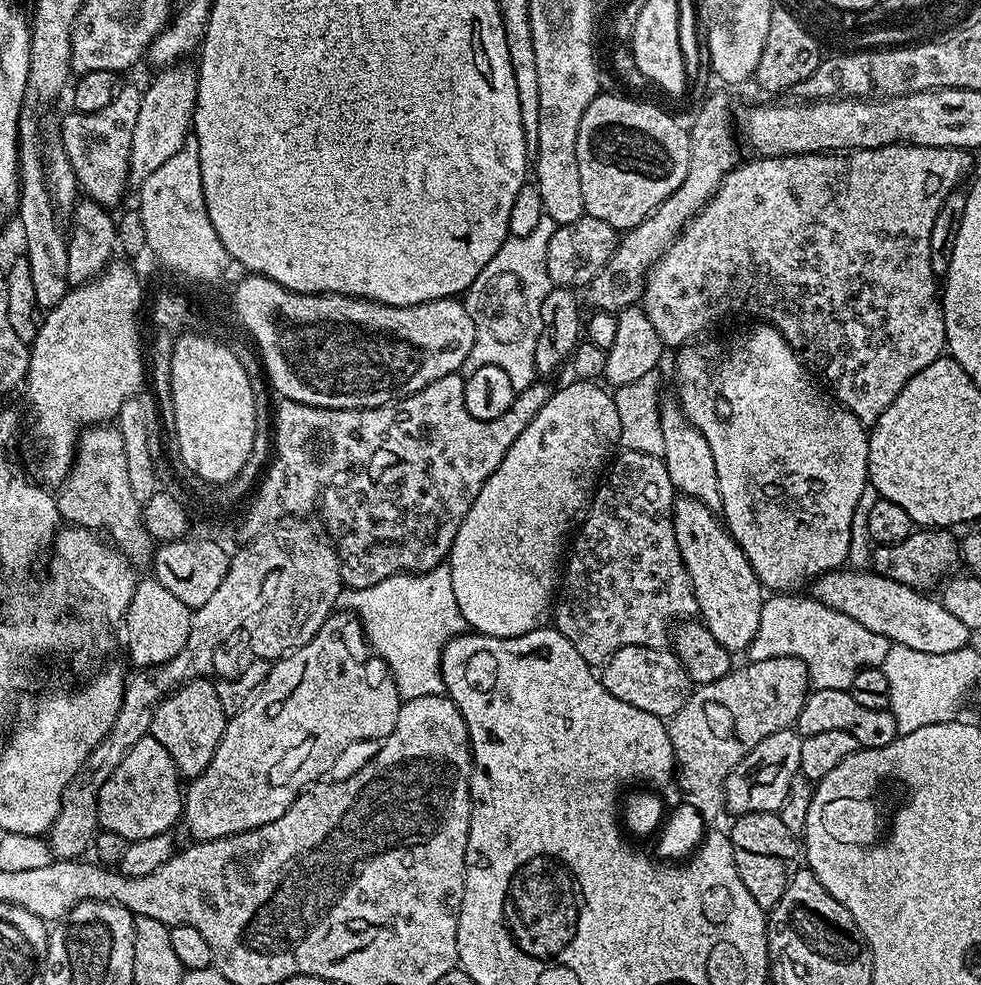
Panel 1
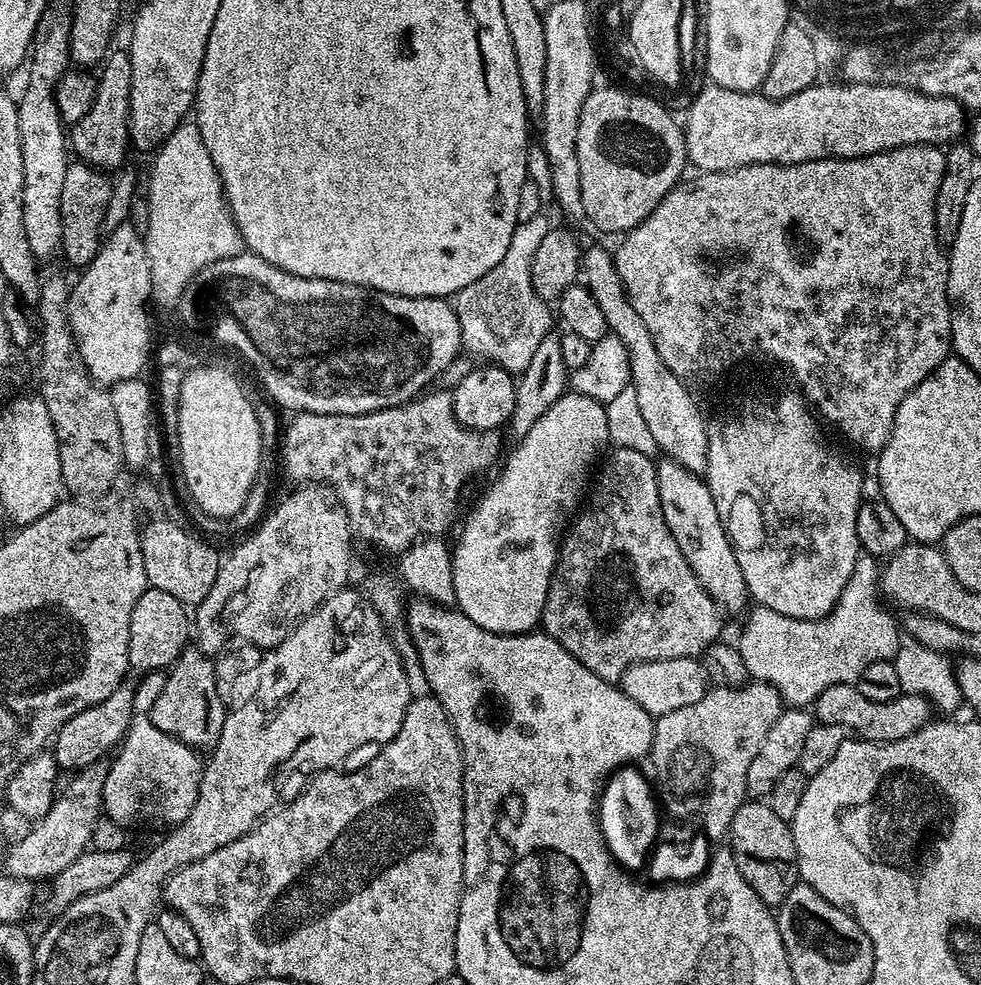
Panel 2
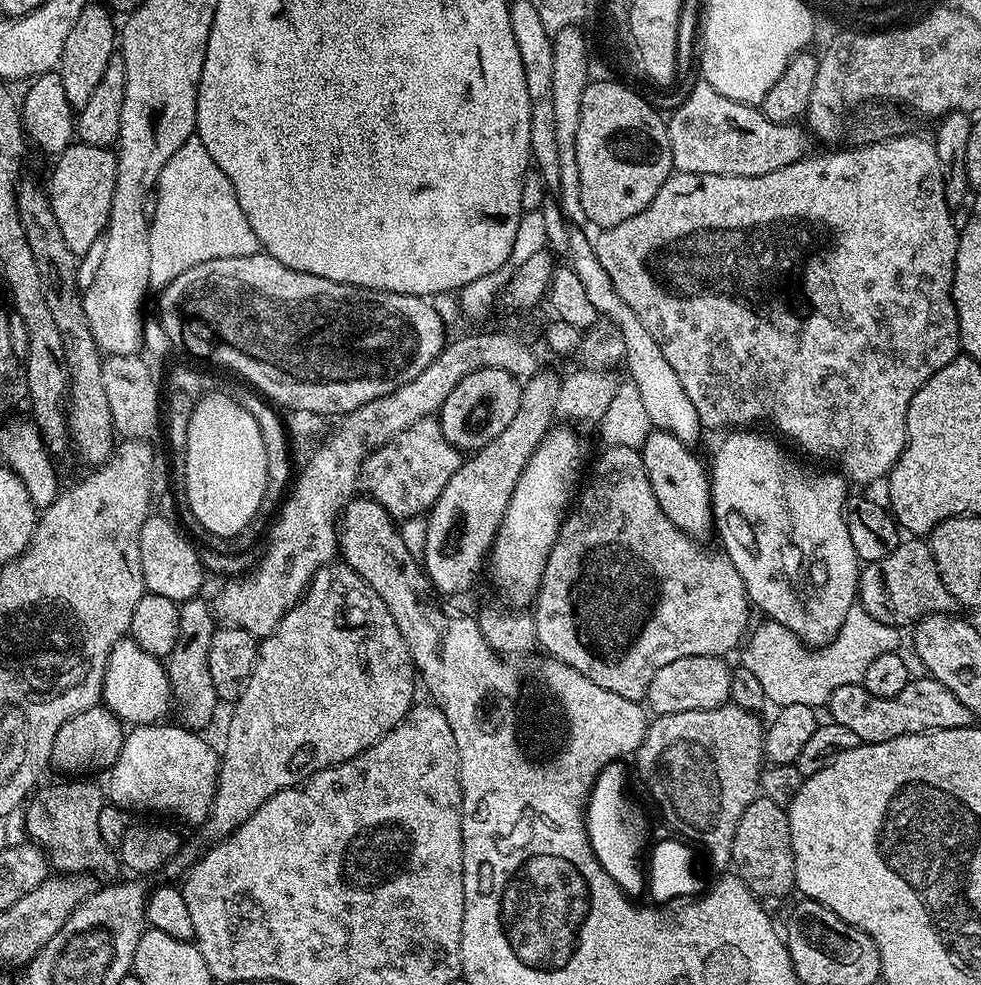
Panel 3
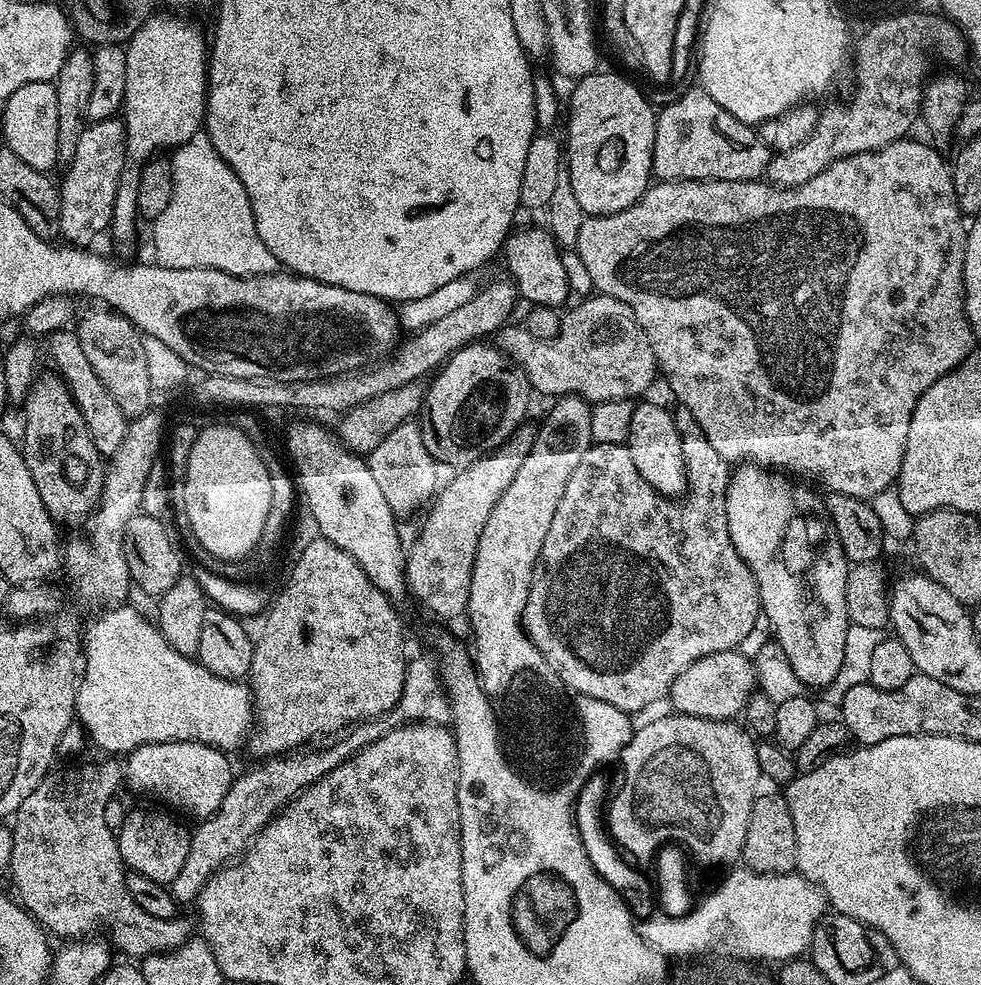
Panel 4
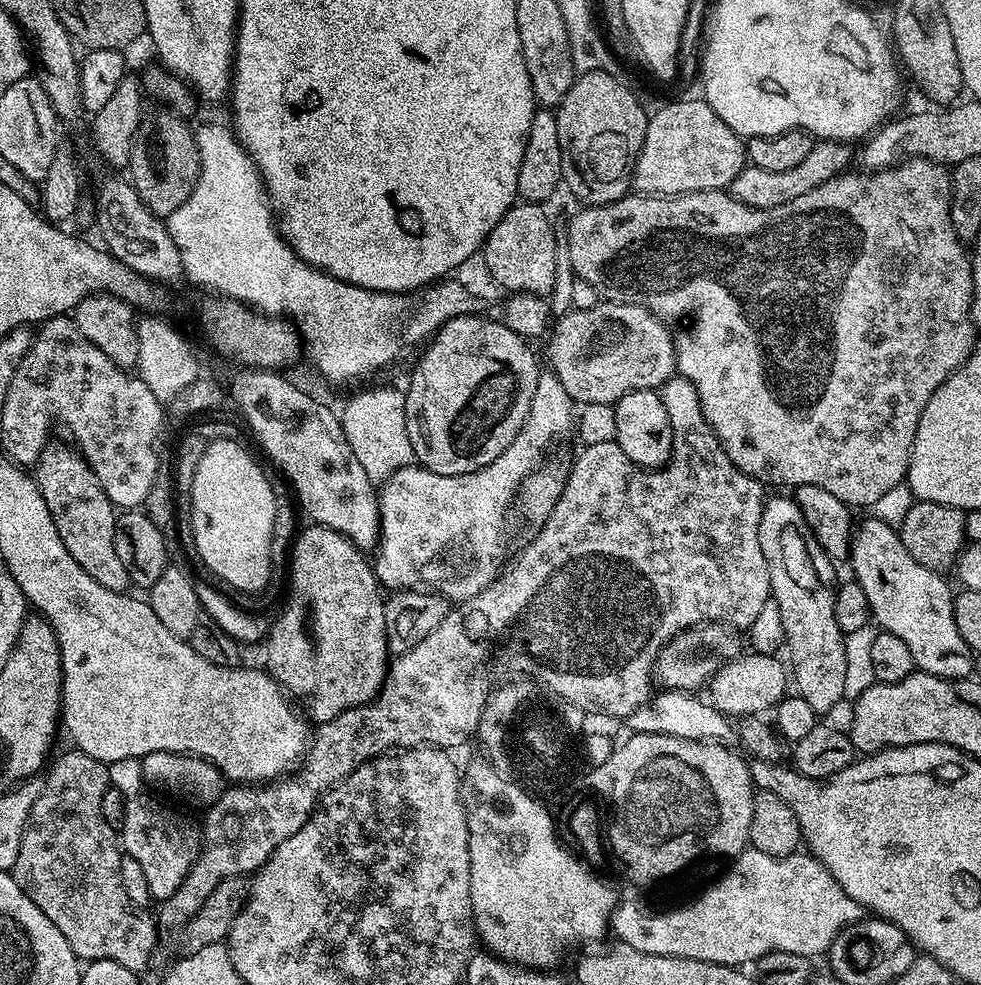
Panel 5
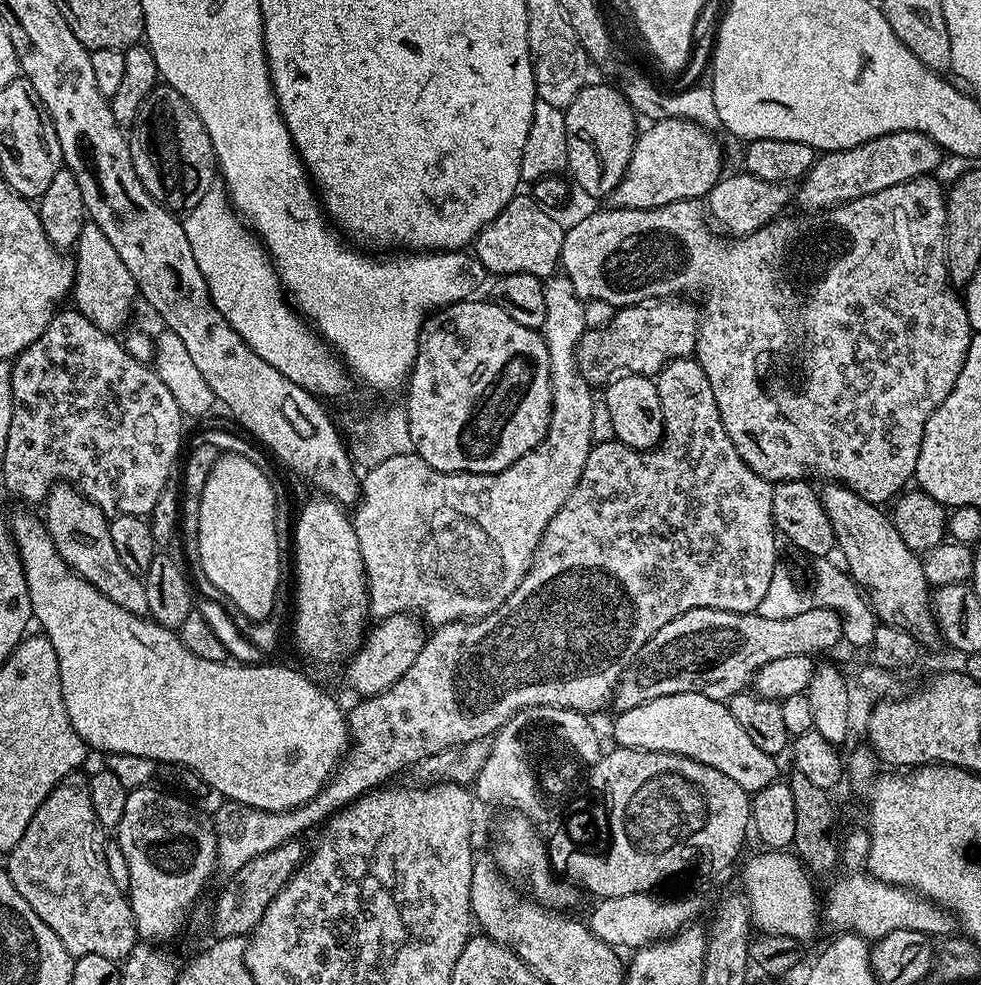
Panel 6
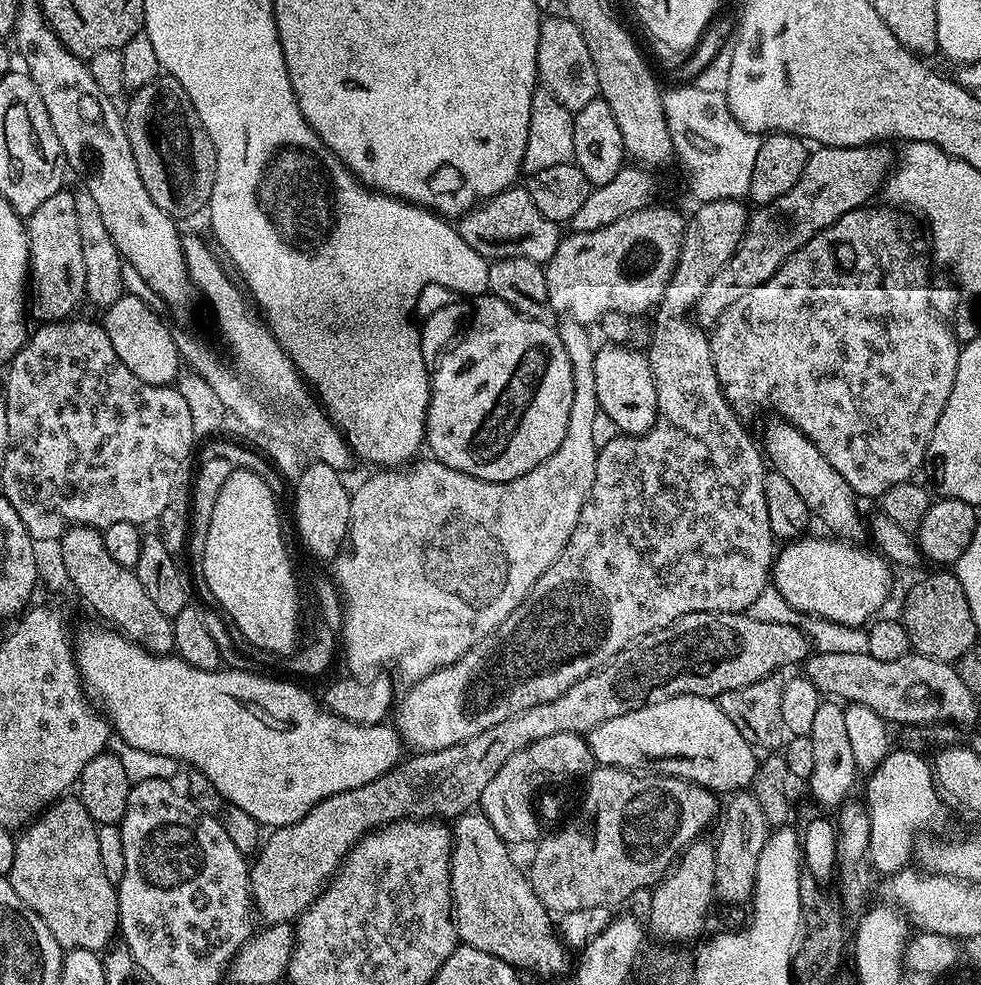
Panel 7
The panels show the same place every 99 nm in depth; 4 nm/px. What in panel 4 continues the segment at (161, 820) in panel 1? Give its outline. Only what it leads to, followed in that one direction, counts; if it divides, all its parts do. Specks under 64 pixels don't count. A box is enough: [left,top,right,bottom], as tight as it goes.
[126,740,234,818]

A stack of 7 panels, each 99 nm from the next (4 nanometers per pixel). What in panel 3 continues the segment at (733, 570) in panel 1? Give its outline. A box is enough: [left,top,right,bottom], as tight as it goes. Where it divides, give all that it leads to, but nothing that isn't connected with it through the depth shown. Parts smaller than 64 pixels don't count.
[639,430,714,538]

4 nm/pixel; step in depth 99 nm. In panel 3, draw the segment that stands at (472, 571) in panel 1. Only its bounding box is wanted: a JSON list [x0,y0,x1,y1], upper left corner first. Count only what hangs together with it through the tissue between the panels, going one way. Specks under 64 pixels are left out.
[486,427,588,610]

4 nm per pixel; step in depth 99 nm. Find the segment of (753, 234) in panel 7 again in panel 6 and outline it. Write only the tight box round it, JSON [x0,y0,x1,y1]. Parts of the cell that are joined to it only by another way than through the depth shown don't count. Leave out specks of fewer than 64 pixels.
[576,132,942,386]

